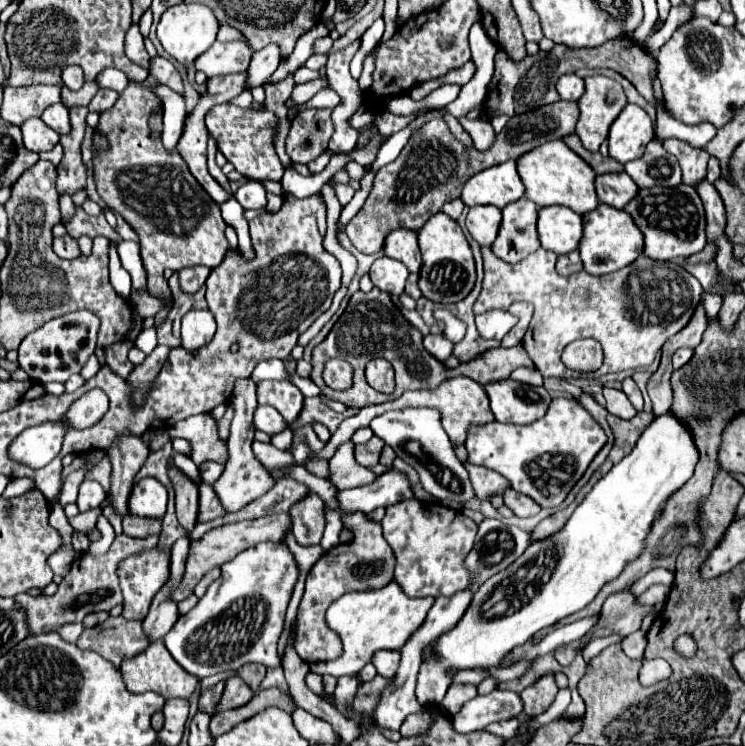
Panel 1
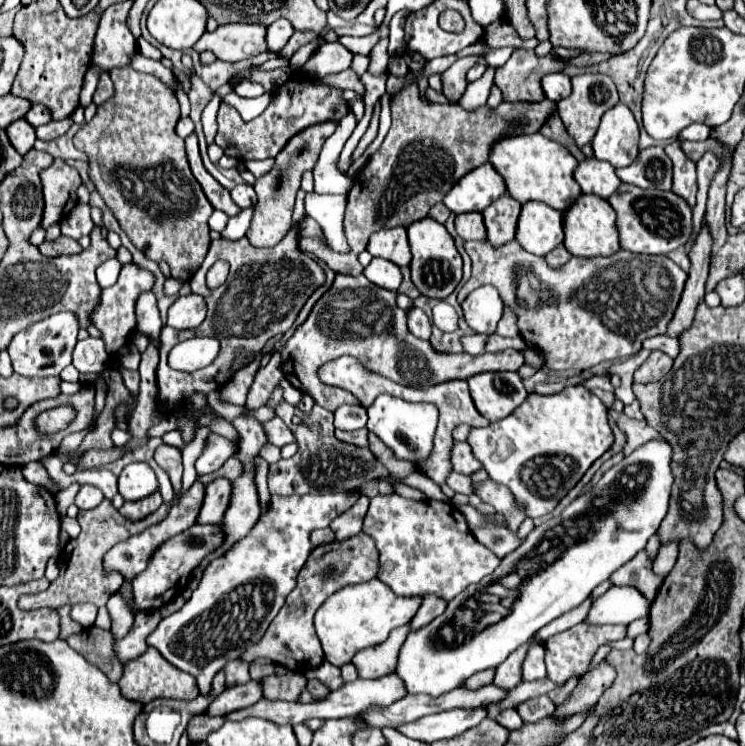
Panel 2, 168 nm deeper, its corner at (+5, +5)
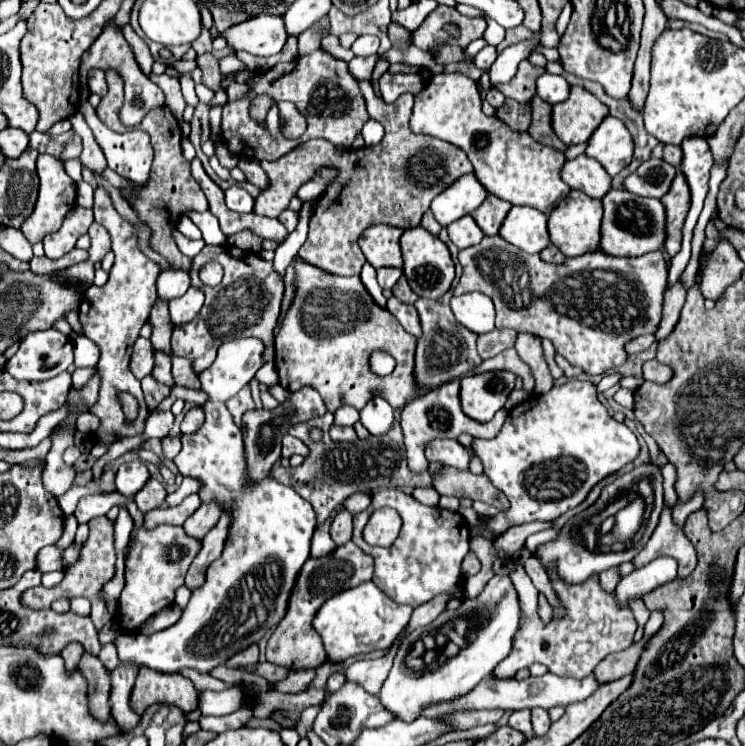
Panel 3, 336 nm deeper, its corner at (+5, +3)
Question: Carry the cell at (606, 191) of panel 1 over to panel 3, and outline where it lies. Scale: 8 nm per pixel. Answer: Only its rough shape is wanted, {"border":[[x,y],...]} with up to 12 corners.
{"border":[[589,156],[567,160],[561,178],[573,188],[603,198],[611,176]]}

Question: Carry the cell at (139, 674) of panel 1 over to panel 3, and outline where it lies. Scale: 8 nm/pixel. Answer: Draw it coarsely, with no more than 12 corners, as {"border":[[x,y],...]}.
{"border":[[141,666],[129,706],[143,714],[151,704],[191,712],[197,690],[181,674]]}

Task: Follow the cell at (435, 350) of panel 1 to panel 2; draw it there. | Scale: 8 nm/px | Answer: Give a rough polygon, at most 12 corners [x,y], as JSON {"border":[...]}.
{"border":[[419,308],[407,310],[409,332],[421,340],[431,336],[431,320]]}

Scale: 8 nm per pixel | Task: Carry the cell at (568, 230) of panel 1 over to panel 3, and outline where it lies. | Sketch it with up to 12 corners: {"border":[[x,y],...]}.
{"border":[[513,206],[499,236],[527,254],[551,244],[547,214]]}

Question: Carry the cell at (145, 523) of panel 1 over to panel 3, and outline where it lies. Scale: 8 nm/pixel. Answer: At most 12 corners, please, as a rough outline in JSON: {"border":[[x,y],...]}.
{"border":[[151,478],[135,494],[139,512],[159,508],[167,498],[165,484]]}

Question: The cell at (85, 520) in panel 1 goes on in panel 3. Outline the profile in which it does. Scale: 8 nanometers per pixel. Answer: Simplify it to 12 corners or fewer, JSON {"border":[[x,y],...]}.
{"border":[[89,520],[79,560],[61,584],[21,594],[29,610],[59,598],[91,602],[97,628],[113,616],[101,598],[115,576],[115,522]]}

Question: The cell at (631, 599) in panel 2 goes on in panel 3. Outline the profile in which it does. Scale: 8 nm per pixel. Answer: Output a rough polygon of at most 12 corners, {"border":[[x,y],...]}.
{"border":[[669,556],[625,576],[613,590],[621,608],[675,576]]}

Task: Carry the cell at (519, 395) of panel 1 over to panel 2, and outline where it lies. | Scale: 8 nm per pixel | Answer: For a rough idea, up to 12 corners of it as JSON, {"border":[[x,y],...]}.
{"border":[[517,372],[467,378],[489,422],[509,416],[527,390]]}

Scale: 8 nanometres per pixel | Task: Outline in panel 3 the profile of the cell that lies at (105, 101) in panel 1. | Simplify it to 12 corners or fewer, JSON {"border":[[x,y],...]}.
{"border":[[103,70],[89,74],[89,90],[97,96],[107,92]]}

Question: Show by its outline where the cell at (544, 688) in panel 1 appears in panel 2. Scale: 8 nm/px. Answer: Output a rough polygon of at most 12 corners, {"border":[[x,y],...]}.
{"border":[[547,696],[523,702],[517,712],[523,722],[551,716],[555,704]]}

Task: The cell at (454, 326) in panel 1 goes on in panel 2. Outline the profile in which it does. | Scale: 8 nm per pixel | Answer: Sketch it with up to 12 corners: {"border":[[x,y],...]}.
{"border":[[487,334],[463,338],[465,352],[479,356],[485,352]]}

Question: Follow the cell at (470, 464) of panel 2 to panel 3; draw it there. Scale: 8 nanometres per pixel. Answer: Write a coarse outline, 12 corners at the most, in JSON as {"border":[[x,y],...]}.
{"border":[[457,440],[429,442],[425,454],[469,470],[471,454]]}

